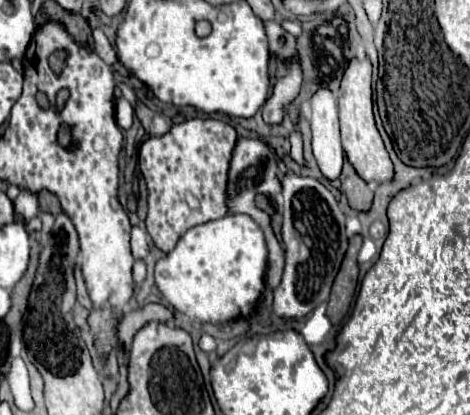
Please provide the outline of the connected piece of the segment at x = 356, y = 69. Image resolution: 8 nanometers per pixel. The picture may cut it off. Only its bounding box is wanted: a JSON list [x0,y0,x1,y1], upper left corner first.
[338,58,392,180]

